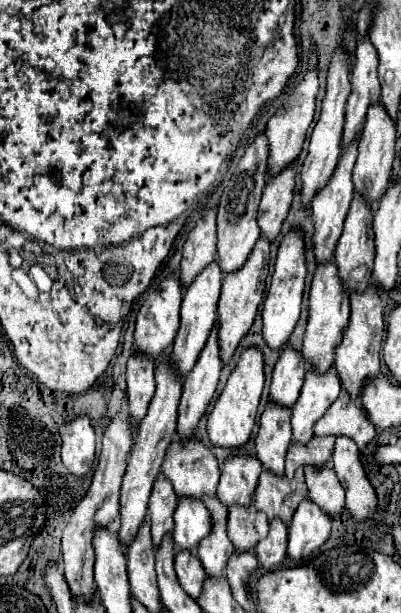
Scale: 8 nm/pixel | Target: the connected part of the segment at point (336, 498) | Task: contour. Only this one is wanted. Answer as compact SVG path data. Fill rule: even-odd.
M330 465L324 467L306 467L306 485L308 497L318 503L328 515L338 515L344 509L344 489L336 479L336 473Z

